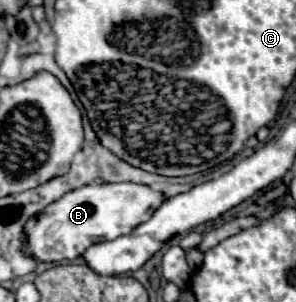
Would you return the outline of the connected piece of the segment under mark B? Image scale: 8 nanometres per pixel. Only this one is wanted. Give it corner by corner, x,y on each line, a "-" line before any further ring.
138,183
84,185
50,203
50,207
42,211
42,215
34,215
34,219
26,223
26,243
22,251
26,251
26,255
34,255
34,259
38,259
40,263
74,261
76,257
82,257
82,253
90,245
130,233
134,227
150,219
150,215
162,205
162,201
162,193

